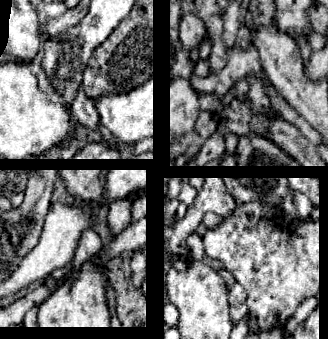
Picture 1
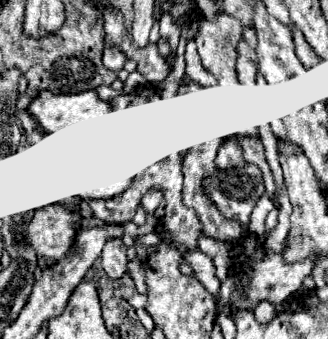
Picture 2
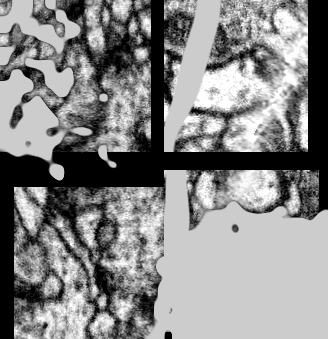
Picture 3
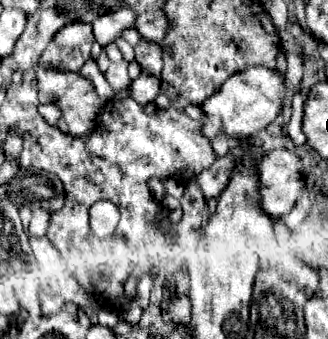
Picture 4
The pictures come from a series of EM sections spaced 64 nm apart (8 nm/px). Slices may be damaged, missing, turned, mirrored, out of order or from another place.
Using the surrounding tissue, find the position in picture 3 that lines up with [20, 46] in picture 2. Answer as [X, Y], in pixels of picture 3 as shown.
[256, 15]

